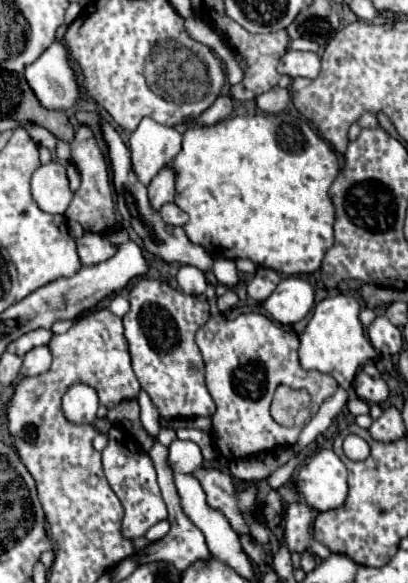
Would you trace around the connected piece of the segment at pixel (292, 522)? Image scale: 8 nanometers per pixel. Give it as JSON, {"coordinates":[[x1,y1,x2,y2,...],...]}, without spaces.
{"coordinates":[[289,507,285,511,285,517,287,517,285,543,291,551,299,551,299,553,311,551,321,559,327,559,331,555,331,551,321,543,317,543,309,533,313,521,313,513,309,507]]}

